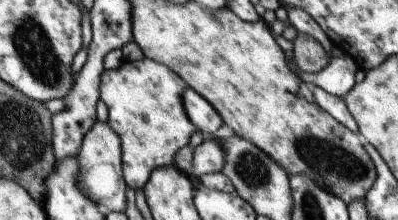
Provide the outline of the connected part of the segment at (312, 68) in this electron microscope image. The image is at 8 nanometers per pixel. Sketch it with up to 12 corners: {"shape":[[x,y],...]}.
{"shape":[[298,32],[292,59],[301,71],[317,73],[331,58],[313,36]]}

